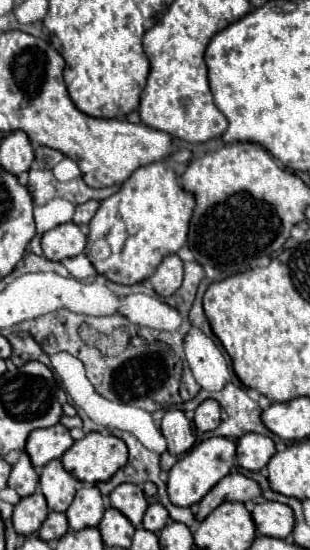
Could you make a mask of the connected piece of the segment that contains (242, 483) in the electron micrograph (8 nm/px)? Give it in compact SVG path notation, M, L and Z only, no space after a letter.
M229 473L201 499L199 511L197 511L197 521L203 521L223 501L247 503L247 501L253 501L257 495L261 495L261 489L253 479L249 479L241 473Z

